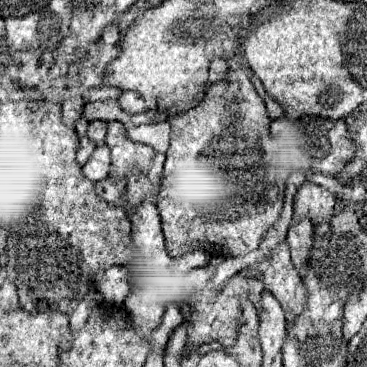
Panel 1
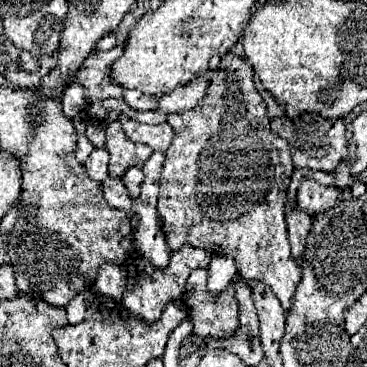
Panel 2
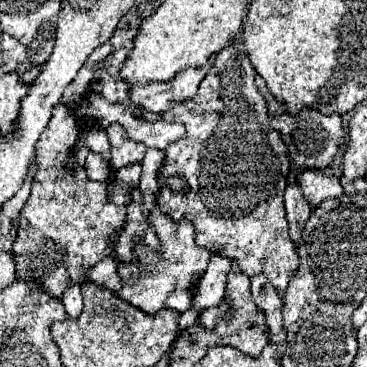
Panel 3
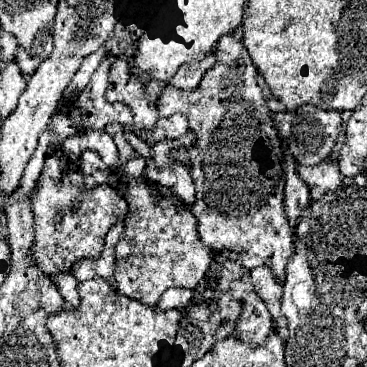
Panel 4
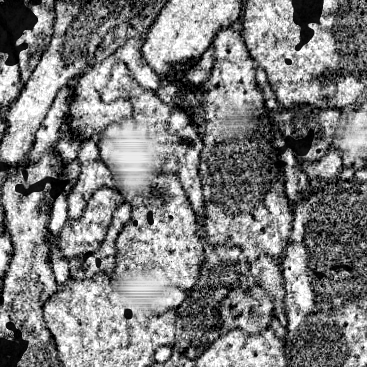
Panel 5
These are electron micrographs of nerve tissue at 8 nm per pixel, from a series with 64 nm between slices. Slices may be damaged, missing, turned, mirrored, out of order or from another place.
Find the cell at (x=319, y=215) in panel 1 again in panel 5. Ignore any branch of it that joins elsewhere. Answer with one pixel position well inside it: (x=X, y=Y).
(x=321, y=172)

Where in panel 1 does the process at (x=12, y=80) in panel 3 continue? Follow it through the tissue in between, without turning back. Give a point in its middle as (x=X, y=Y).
(x=62, y=238)

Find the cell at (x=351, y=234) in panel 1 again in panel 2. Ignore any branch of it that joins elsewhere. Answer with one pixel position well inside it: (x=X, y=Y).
(x=342, y=256)

